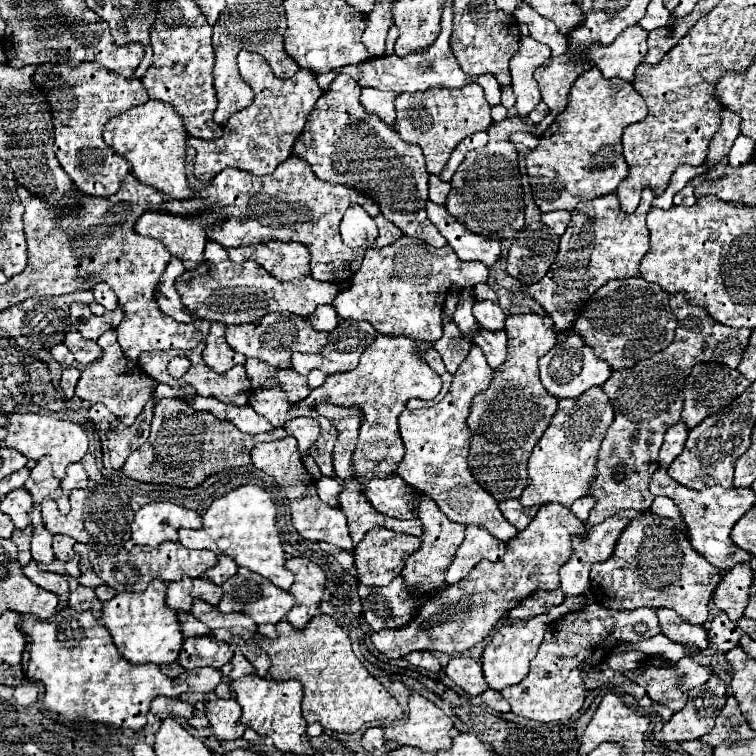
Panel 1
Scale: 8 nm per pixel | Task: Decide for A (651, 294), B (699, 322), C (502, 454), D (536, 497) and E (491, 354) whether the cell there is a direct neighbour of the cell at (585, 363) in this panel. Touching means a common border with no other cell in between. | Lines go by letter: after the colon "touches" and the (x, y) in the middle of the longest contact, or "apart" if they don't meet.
A: touches (593, 351)
B: touches (607, 379)
C: touches (539, 373)
D: touches (582, 393)
E: apart

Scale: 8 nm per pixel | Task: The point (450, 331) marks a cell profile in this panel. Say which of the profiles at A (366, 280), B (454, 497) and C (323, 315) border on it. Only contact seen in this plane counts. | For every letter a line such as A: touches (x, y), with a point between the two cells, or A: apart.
A: touches (442, 330)
B: touches (463, 358)
C: apart

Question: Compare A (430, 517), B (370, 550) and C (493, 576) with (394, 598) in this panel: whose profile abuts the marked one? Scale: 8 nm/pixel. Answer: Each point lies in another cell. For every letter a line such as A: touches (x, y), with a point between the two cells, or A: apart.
A: touches (407, 588)
B: touches (378, 585)
C: touches (404, 624)

